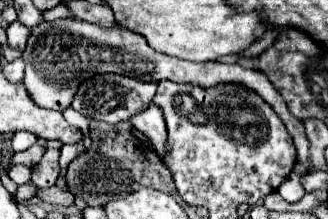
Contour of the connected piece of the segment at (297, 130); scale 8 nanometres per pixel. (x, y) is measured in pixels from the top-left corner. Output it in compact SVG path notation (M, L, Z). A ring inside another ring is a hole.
M66 17L66 19L56 19L56 21L44 21L44 25L40 25L32 31L32 35L28 39L28 47L24 51L24 61L28 63L24 85L28 87L28 93L36 105L64 111L70 105L80 81L84 81L86 77L92 77L96 73L120 73L120 75L142 79L142 81L154 81L154 83L158 83L162 79L170 79L176 83L190 83L190 85L200 85L206 89L212 85L224 85L224 83L244 85L246 89L260 93L260 97L284 121L288 133L294 139L294 145L296 145L296 161L304 169L304 171L294 169L282 181L282 185L278 187L280 197L288 203L296 203L304 197L306 191L304 191L302 179L306 177L306 173L312 171L310 141L304 133L302 121L296 121L296 117L292 117L292 113L288 113L288 105L284 105L284 99L280 97L280 93L276 93L276 89L272 89L272 83L268 81L268 77L264 77L264 73L260 73L260 69L246 69L242 65L226 65L226 63L218 63L218 61L192 63L192 61L176 59L176 57L162 55L162 53L154 51L146 43L146 39L134 31L128 31L120 25L114 25L108 29L116 29L116 35L108 33L106 27L92 25L92 23L80 21L76 17Z

